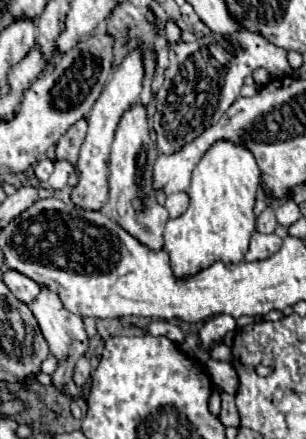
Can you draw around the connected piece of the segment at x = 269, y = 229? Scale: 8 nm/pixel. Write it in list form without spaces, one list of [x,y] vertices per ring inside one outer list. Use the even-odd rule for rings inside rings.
[[[267,207],[259,219],[257,219],[257,231],[261,233],[273,233],[277,227],[277,219],[275,219],[275,211],[271,207]]]

